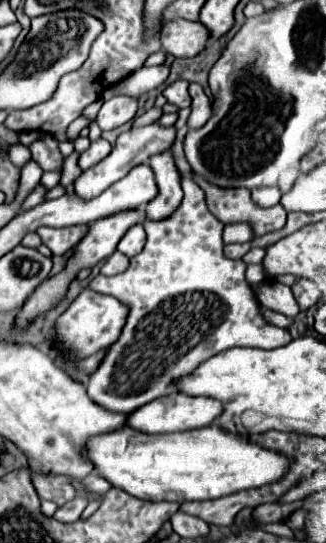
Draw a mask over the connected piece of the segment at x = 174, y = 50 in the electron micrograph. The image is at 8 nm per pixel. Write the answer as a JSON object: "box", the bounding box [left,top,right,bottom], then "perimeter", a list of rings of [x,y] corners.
{"box":[161,20,209,58],"perimeter":[[[175,20],[169,22],[161,32],[161,46],[175,58],[193,58],[205,50],[209,30],[201,22]]]}

